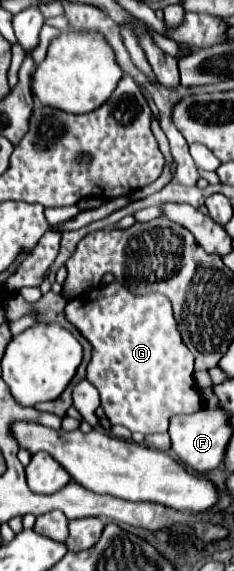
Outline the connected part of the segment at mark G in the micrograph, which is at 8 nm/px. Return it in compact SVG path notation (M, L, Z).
M112 281L68 301L66 317L80 329L80 333L94 347L86 379L98 389L102 409L112 425L122 425L132 431L140 431L142 435L166 433L170 417L188 415L202 409L200 391L192 379L194 357L178 333L168 297L160 293L134 295L118 281Z

